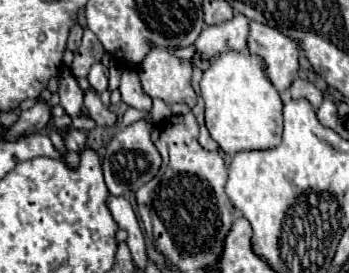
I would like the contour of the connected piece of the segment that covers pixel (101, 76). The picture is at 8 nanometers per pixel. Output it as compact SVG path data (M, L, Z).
M101 62L93 64L91 70L89 70L89 74L87 74L87 80L89 80L91 88L93 88L97 94L105 92L105 90L107 90L107 72L105 72L105 66L103 66Z

